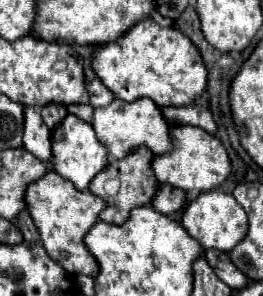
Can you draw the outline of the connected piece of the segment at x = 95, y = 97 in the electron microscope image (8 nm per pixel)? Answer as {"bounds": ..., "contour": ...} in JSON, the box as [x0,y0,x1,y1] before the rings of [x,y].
{"bounds":[86,80,114,108],"contour":[[[92,80],[92,82],[88,82],[86,88],[88,88],[88,94],[90,94],[88,104],[94,106],[94,108],[98,108],[98,106],[106,106],[106,104],[110,104],[110,102],[114,100],[114,94],[112,94],[100,80]]]}

